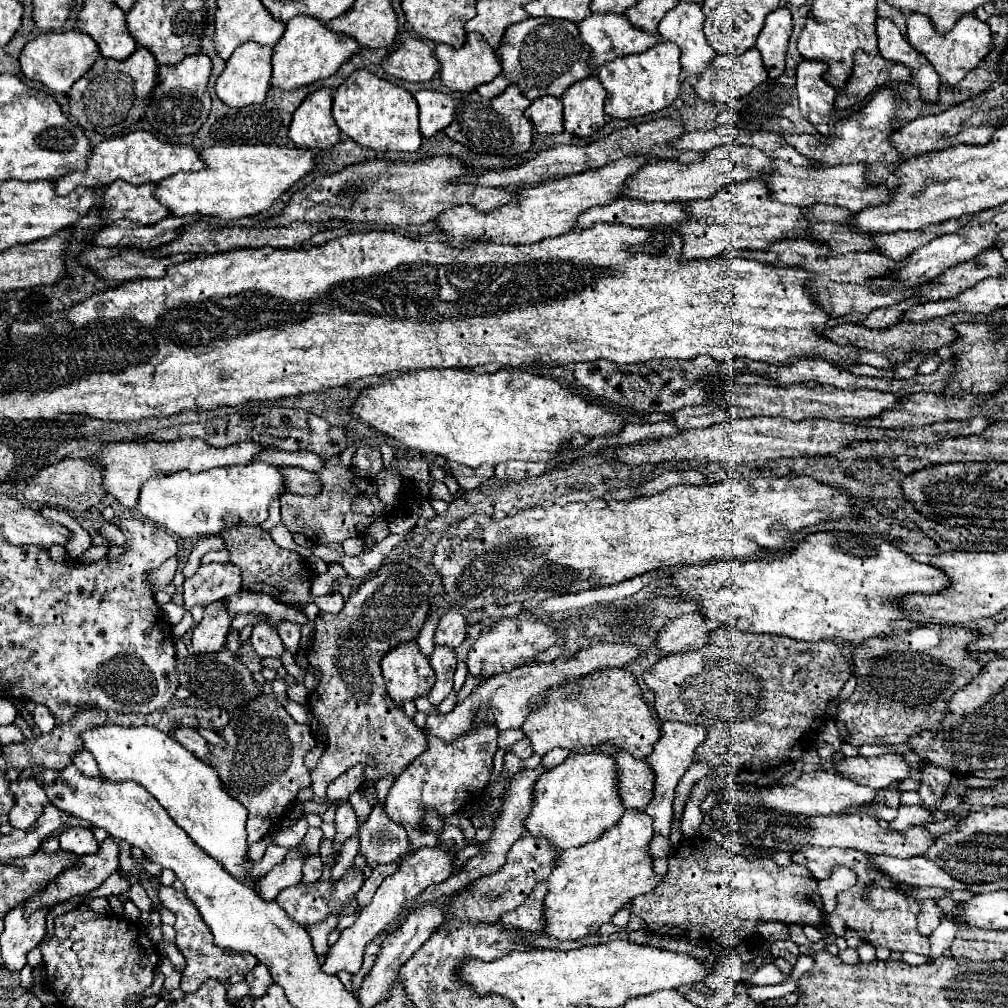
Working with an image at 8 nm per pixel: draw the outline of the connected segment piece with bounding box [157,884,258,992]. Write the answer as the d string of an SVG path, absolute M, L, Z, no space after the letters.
M163 884L157 888L157 892L159 892L159 900L161 900L163 908L169 908L177 918L177 922L175 922L175 930L177 930L175 946L181 950L181 954L187 960L187 968L185 968L183 978L181 978L183 992L197 992L197 988L201 988L201 984L207 982L209 978L226 982L234 973L246 975L258 964L258 960L252 954L217 948L213 944L211 930L207 928L207 924L203 924L203 918L199 916L197 908L183 892L177 892L171 886L163 886Z

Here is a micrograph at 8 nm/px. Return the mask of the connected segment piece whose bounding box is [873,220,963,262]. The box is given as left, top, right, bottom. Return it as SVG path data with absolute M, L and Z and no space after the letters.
M949 220L949 222L926 226L921 230L873 234L873 240L875 240L877 250L881 254L899 262L899 260L905 260L911 252L915 252L915 248L921 248L921 246L929 244L931 240L939 238L943 234L957 232L959 228L963 228L963 224L959 224L957 220Z

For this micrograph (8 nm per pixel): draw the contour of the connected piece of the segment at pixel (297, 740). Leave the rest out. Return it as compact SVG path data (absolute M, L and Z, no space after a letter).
M263 694L261 698L251 702L247 708L233 712L229 726L223 732L219 732L219 736L225 738L227 750L211 746L211 762L209 764L213 768L217 766L219 778L225 784L227 792L247 808L247 812L249 812L249 820L247 820L247 836L249 838L247 840L249 840L249 844L253 844L259 838L263 838L265 834L269 834L271 830L275 830L281 824L281 818L285 816L285 812L289 812L289 808L293 806L291 802L295 802L297 792L311 786L311 774L303 764L303 756L315 746L315 738L305 724L297 724L287 714L287 710L281 704L277 704L275 698L269 694Z

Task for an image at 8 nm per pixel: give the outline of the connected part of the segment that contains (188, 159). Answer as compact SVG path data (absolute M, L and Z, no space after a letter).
M137 130L125 136L117 136L111 140L105 140L101 144L95 146L95 152L89 160L89 166L85 172L73 172L73 174L65 174L61 178L57 178L57 194L59 196L67 196L71 190L75 190L77 186L87 186L87 188L101 188L101 186L109 186L115 180L125 180L129 184L145 184L145 182L161 182L171 174L177 172L197 172L203 170L207 164L203 162L203 158L199 156L199 152L195 152L191 146L185 144L171 144L165 140L155 138L151 132L147 130Z

